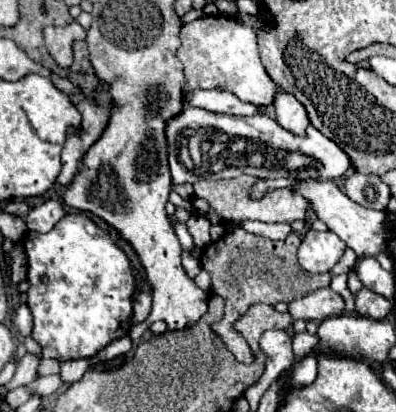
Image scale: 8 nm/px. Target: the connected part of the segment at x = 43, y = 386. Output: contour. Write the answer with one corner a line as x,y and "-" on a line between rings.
53,374
53,376
37,376
33,380
33,384
29,384
31,392
33,394
39,394
39,396
49,396
49,394
57,392
61,386
63,386
63,380
61,380
59,374

